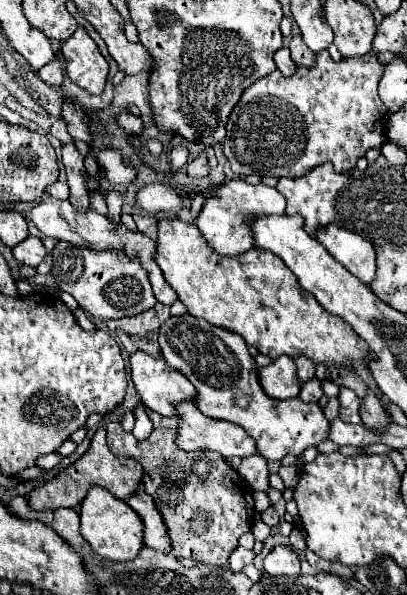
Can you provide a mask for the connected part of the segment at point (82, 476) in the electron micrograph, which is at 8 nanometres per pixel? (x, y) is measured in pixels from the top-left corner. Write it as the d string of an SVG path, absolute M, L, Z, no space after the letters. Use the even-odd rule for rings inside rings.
M97 429L95 437L91 439L91 445L87 449L87 453L77 459L73 465L69 465L69 469L61 471L59 475L55 475L53 479L37 485L31 489L31 493L27 495L27 503L31 509L35 511L45 511L45 509L59 509L59 507L79 507L81 501L87 495L87 489L91 485L99 485L105 487L109 493L113 493L119 499L125 499L127 495L135 493L139 489L143 477L143 467L133 461L131 457L115 457L107 443L105 443L105 429Z

